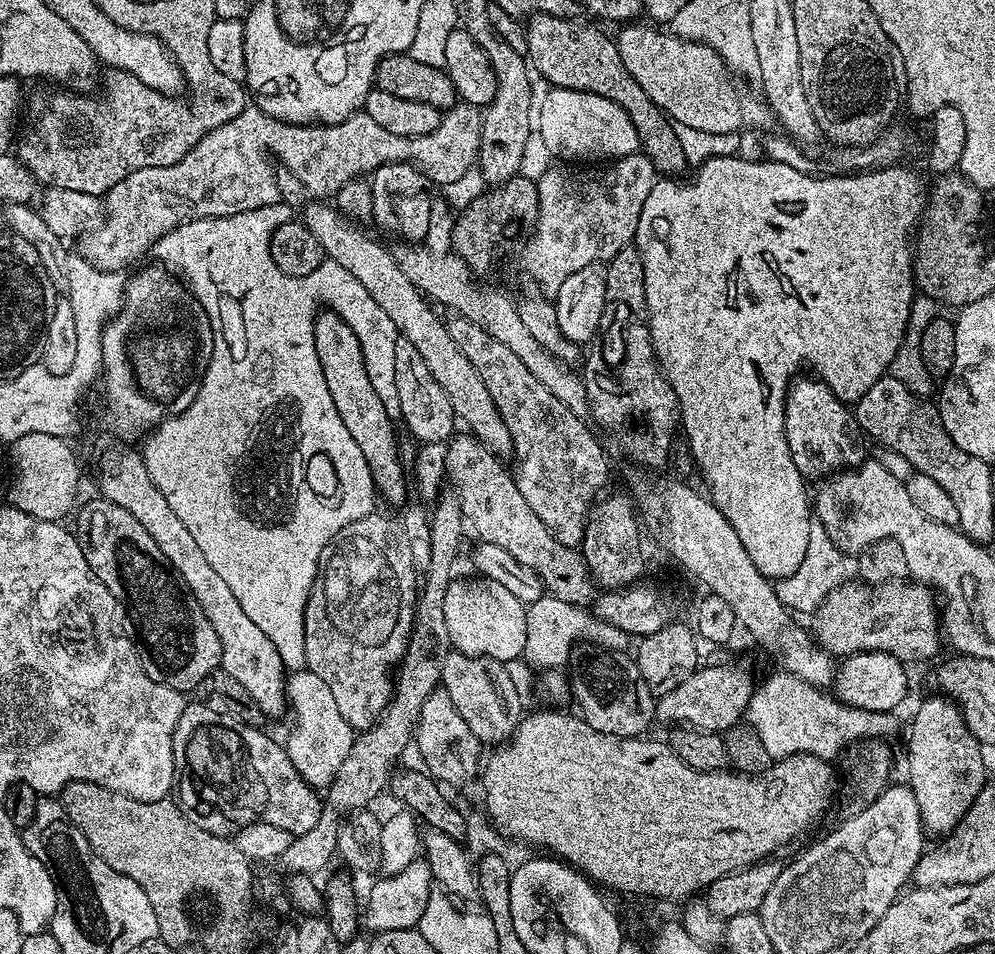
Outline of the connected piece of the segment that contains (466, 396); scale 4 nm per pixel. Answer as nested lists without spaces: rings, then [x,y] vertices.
[[[318,200],[308,203],[312,204],[305,206],[302,222],[308,227],[310,234],[314,234],[314,238],[318,239],[329,261],[345,267],[358,280],[361,291],[370,294],[378,306],[389,315],[397,333],[418,350],[424,364],[430,368],[430,373],[448,396],[455,417],[461,421],[463,419],[469,426],[467,429],[495,456],[510,456],[513,453],[510,432],[506,429],[486,384],[482,382],[476,365],[455,345],[445,321],[440,320],[427,297],[403,274],[402,268],[391,254],[391,249],[384,248],[358,230],[359,227],[341,216],[333,205]]]

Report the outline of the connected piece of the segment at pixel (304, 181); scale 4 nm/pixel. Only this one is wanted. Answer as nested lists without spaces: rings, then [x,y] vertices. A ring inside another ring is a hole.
[[[460,102],[457,103],[455,108],[449,108],[443,115],[441,115],[438,130],[430,130],[430,134],[422,134],[421,136],[403,136],[402,134],[390,134],[390,130],[385,130],[383,126],[378,126],[378,122],[374,122],[374,118],[370,118],[366,114],[351,116],[337,124],[287,124],[278,118],[270,118],[270,114],[266,114],[261,108],[246,106],[238,118],[234,118],[230,122],[226,122],[222,126],[218,126],[214,130],[210,130],[205,134],[203,138],[192,147],[190,154],[186,154],[186,158],[174,162],[174,166],[150,166],[149,168],[139,168],[138,170],[134,170],[130,174],[123,176],[113,188],[108,192],[105,192],[102,199],[103,207],[106,209],[106,215],[96,227],[79,235],[79,255],[85,256],[95,268],[101,268],[103,272],[121,273],[125,270],[124,268],[130,267],[135,260],[142,259],[147,252],[149,255],[163,236],[170,230],[174,230],[178,225],[185,224],[187,220],[201,220],[202,218],[210,218],[211,216],[242,214],[246,210],[258,210],[262,206],[281,203],[280,180],[276,177],[276,168],[272,165],[272,156],[282,167],[284,167],[285,174],[288,175],[302,191],[309,192],[309,194],[312,195],[309,197],[312,198],[335,197],[336,192],[342,190],[342,186],[346,186],[346,182],[371,177],[372,173],[377,172],[377,170],[384,164],[415,164],[416,169],[433,185],[437,184],[436,186],[443,186],[449,184],[450,182],[454,182],[457,178],[462,178],[462,174],[471,171],[474,163],[477,161],[478,151],[480,149],[480,118],[481,113],[477,111],[473,105]]]

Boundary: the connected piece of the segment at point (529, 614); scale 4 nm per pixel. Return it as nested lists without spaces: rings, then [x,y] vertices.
[[[551,594],[542,595],[534,603],[527,605],[525,618],[526,644],[522,658],[527,661],[529,667],[538,670],[559,667],[576,643],[598,645],[615,652],[629,649],[630,638],[624,630],[602,622],[581,605],[564,602]]]

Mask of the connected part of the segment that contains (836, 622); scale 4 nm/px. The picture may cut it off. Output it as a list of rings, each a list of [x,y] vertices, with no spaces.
[[[851,578],[830,590],[811,613],[810,635],[833,658],[859,652],[888,652],[905,662],[928,660],[939,650],[940,644],[942,648],[938,604],[932,601],[931,595],[933,593],[919,582],[898,579],[885,584],[870,584]]]

